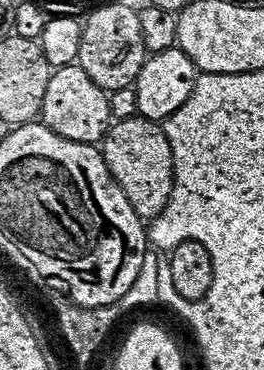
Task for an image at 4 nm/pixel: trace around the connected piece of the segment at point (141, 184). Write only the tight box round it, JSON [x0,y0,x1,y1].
[100,118,174,222]

